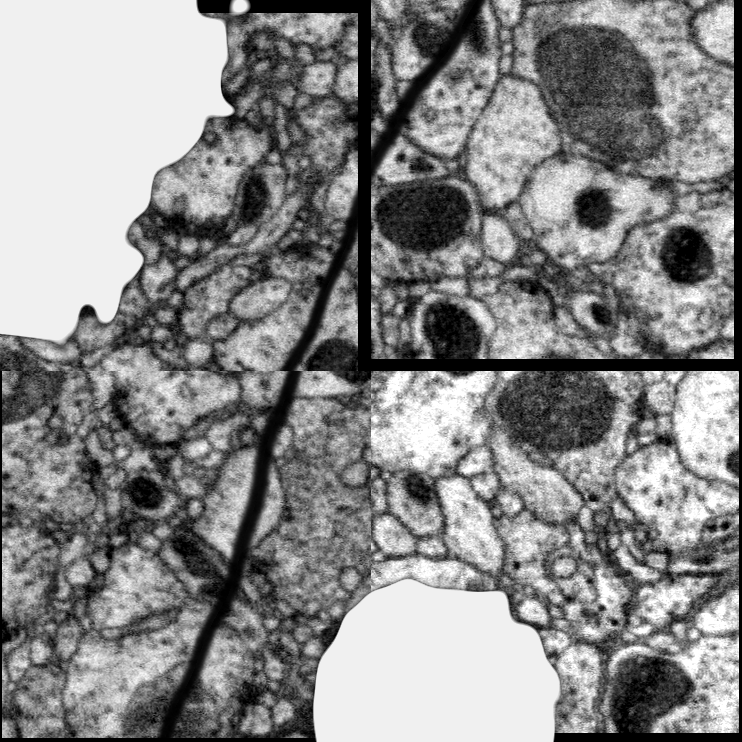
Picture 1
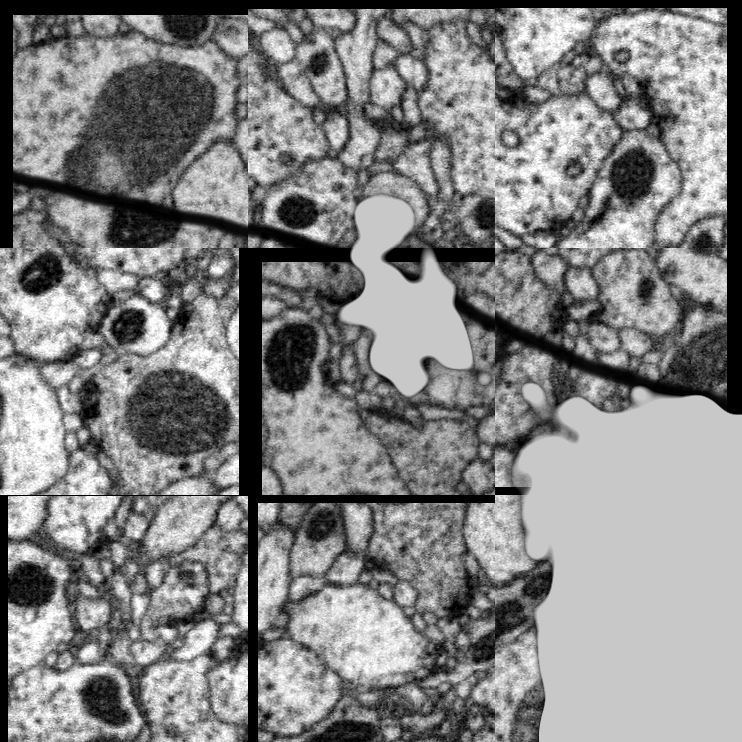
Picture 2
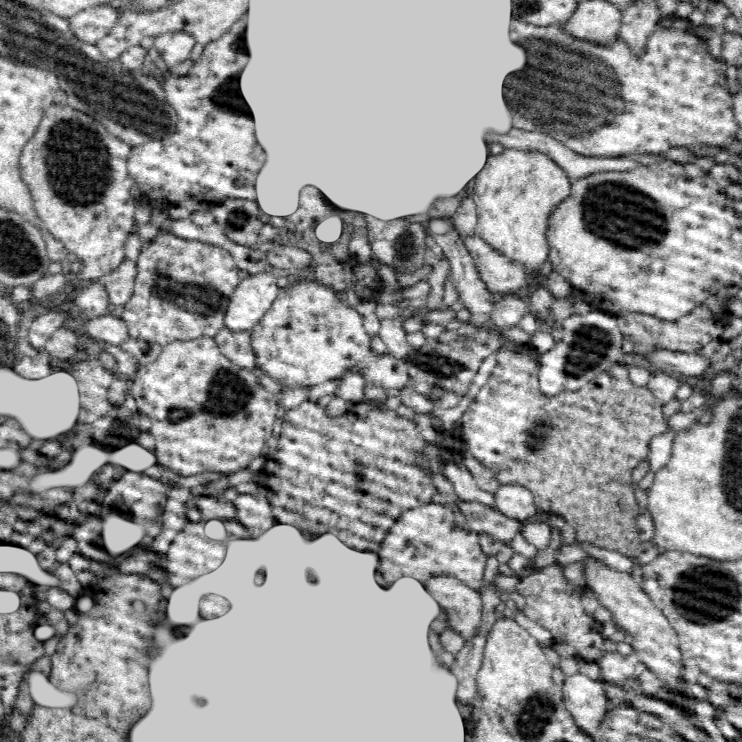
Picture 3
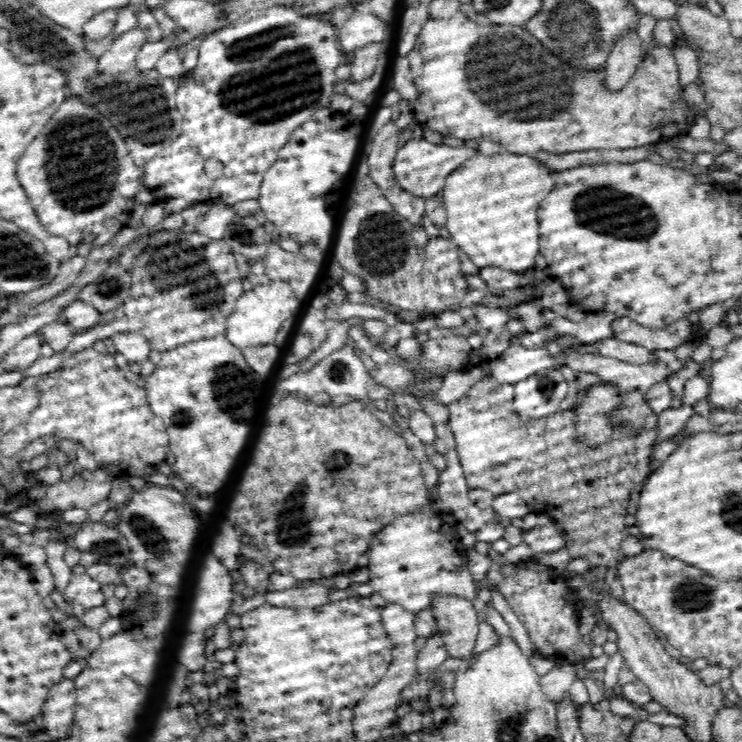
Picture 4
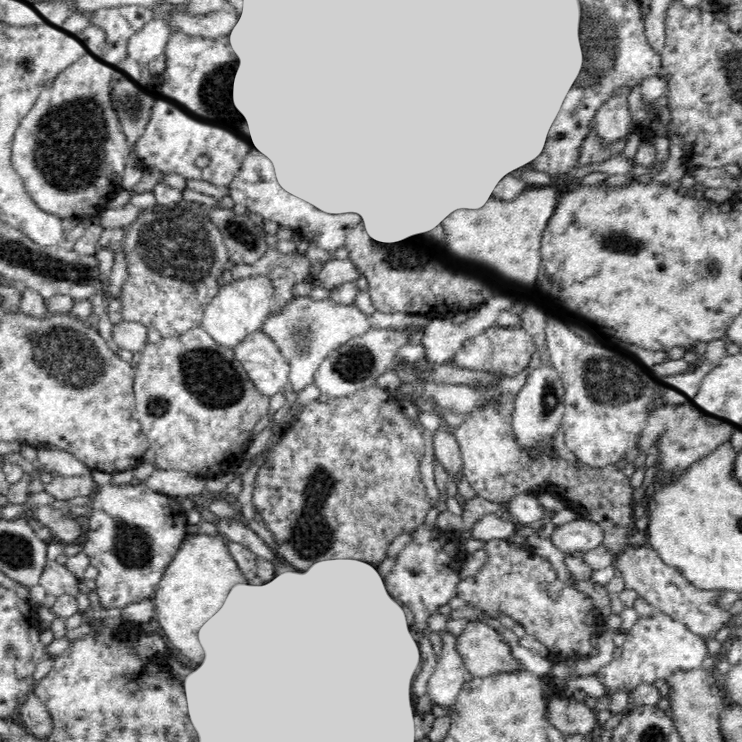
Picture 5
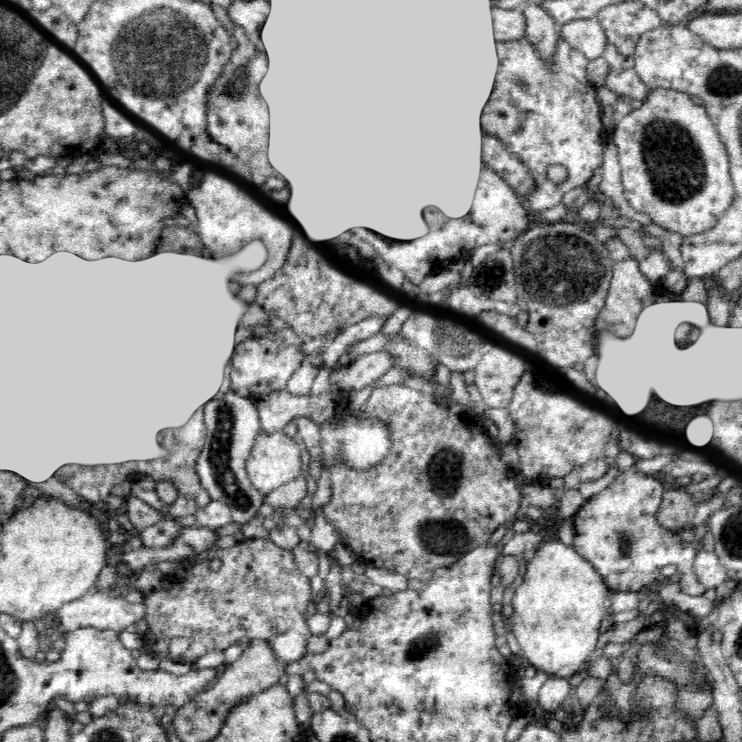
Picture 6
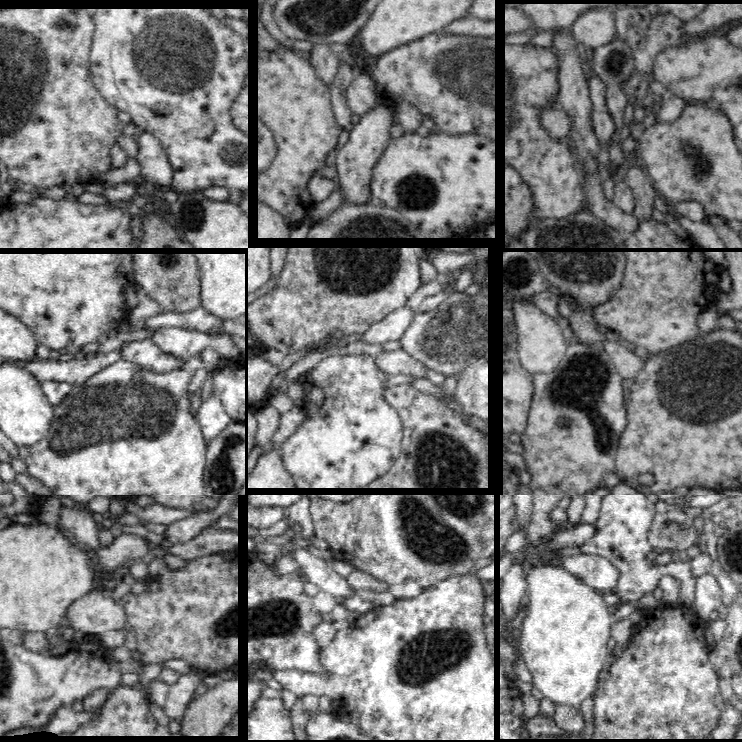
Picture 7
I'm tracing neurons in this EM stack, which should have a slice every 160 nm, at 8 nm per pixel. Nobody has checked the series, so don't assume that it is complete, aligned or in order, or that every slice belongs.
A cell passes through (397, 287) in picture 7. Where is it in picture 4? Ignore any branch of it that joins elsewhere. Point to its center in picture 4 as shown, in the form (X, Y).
(370, 241)

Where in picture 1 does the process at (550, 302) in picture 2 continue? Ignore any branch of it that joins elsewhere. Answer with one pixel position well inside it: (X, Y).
(201, 301)

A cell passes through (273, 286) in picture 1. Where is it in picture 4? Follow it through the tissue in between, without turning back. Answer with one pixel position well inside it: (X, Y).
(257, 313)

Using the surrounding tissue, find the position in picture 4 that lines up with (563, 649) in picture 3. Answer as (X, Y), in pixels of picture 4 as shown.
(556, 647)

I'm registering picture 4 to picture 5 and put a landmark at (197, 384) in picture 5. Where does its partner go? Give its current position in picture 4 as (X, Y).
(211, 398)

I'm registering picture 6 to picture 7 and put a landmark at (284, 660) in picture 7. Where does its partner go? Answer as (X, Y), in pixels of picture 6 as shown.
(289, 656)

